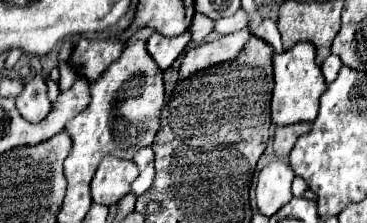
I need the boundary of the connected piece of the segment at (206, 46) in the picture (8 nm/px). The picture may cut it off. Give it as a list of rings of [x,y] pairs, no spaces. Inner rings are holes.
[[[247,29],[217,37],[213,43],[201,43],[195,49],[189,49],[187,55],[181,61],[179,67],[179,79],[187,79],[207,67],[225,63],[229,59],[235,59],[237,53],[243,49],[243,45],[249,41],[251,33]]]

